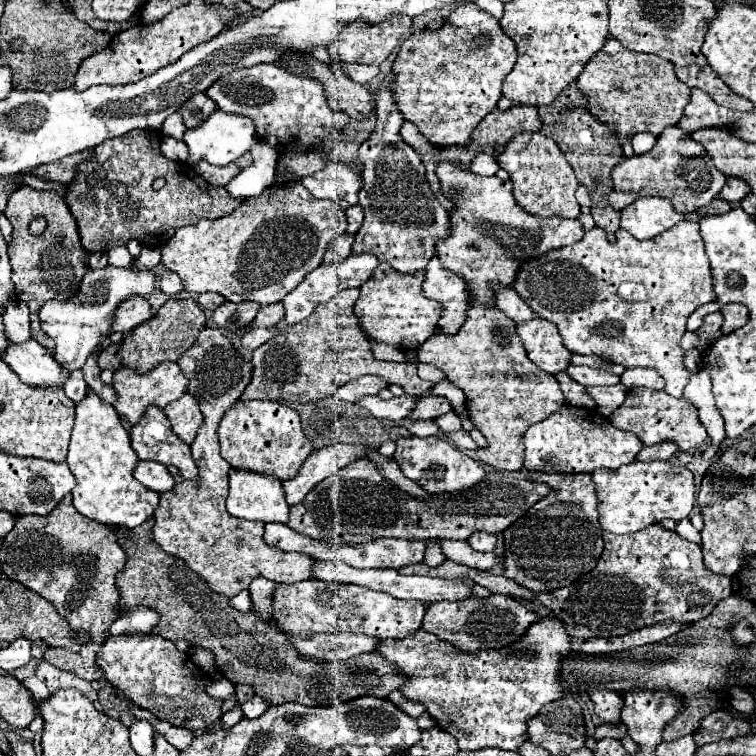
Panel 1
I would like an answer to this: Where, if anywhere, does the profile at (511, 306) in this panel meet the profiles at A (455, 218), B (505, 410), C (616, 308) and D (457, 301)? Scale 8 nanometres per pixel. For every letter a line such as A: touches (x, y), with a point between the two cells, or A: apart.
A: touches (495, 291)
B: touches (505, 315)
C: touches (524, 301)
D: apart

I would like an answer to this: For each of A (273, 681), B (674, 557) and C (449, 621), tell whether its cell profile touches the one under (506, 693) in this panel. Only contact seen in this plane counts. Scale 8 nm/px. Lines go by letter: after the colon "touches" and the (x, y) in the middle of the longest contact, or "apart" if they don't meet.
A: touches (392, 665)
B: touches (564, 624)
C: touches (479, 649)

